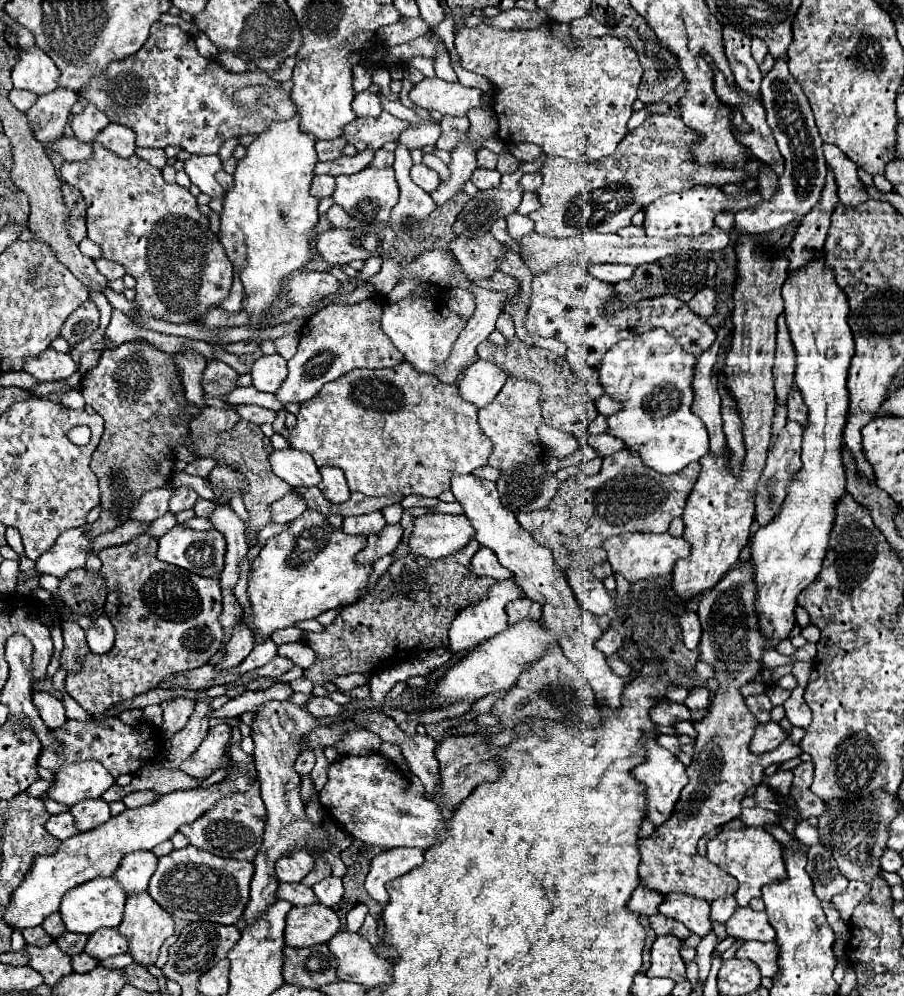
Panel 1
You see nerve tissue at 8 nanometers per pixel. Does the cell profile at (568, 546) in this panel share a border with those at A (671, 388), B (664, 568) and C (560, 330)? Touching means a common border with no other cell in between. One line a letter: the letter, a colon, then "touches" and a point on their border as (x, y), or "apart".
A: touches (654, 469)
B: touches (603, 542)
C: apart

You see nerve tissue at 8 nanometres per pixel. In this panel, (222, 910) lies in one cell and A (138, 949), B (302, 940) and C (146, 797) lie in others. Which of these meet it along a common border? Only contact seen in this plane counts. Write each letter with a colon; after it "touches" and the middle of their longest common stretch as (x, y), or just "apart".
A: touches (159, 904)
B: apart
C: apart

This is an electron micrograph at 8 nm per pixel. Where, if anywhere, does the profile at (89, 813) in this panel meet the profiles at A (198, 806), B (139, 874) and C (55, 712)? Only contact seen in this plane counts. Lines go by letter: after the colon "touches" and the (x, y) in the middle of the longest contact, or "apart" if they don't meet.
A: touches (96, 827)
B: apart
C: apart

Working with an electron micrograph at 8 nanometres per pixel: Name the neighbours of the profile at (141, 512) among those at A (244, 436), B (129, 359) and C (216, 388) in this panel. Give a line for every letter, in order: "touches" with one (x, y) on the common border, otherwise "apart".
A: apart
B: touches (141, 498)
C: apart

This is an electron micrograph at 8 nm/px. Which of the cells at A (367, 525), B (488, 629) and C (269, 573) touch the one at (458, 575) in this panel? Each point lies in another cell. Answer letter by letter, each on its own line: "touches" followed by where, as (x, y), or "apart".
A: apart
B: touches (463, 608)
C: touches (350, 604)

